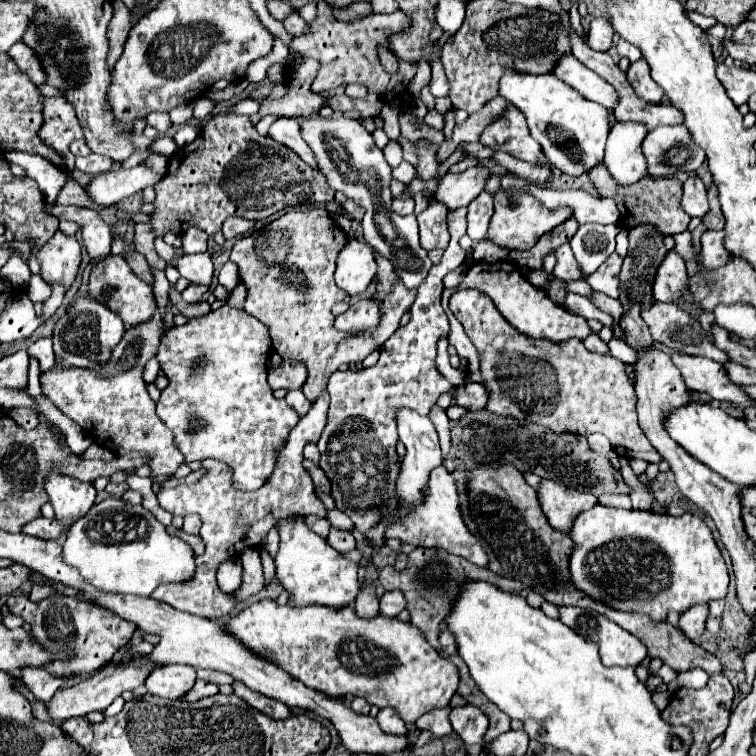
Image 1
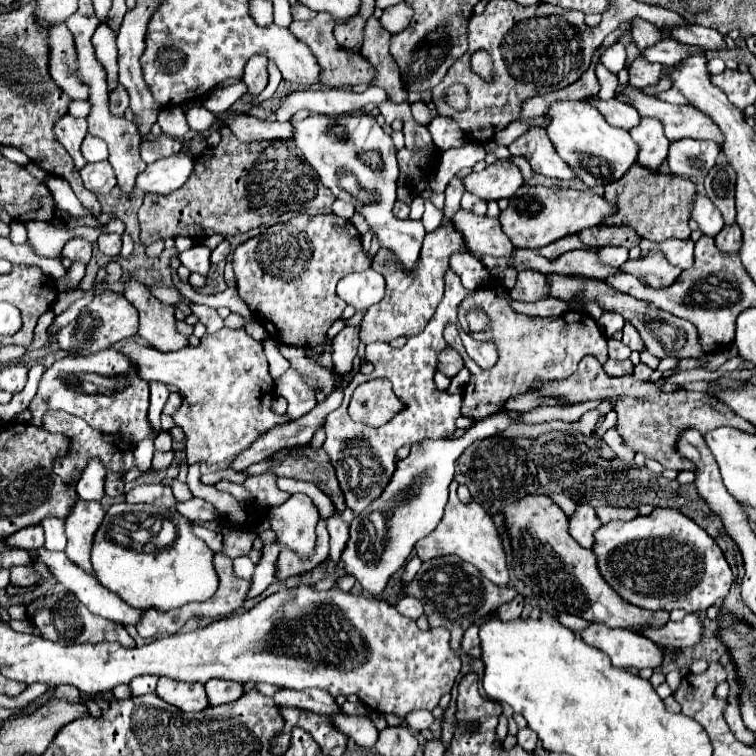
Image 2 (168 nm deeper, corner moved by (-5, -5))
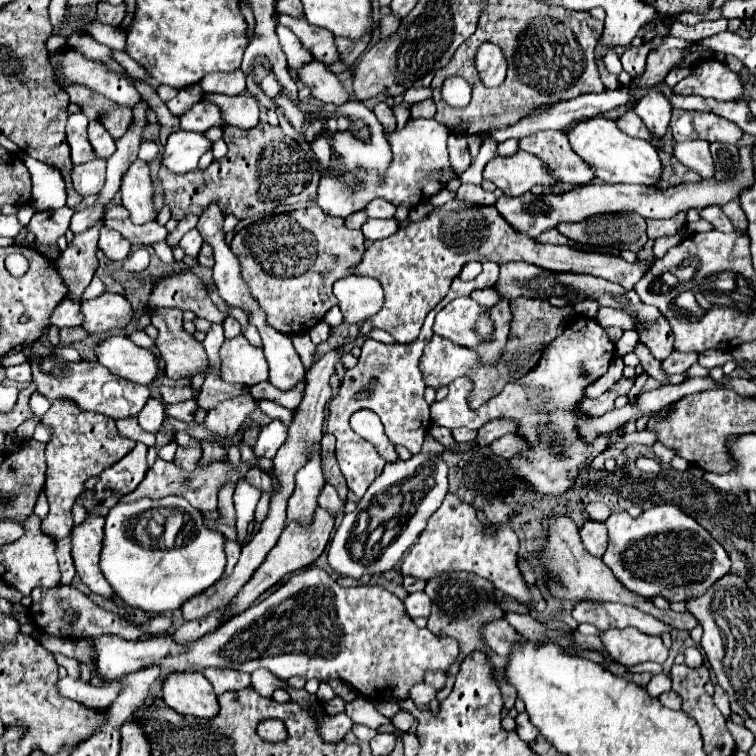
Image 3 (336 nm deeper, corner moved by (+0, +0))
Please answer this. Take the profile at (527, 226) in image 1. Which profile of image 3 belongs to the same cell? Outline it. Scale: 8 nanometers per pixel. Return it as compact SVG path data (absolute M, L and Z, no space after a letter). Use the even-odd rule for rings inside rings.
M753 144L739 148L739 170L735 176L725 178L725 180L701 180L697 184L681 184L681 186L671 186L671 188L655 188L655 186L633 186L633 184L585 184L577 186L571 192L565 194L543 194L535 196L531 192L509 198L509 196L499 196L495 202L495 208L505 216L505 220L519 232L537 238L541 232L555 228L559 222L577 222L585 220L595 214L605 214L605 212L635 212L643 218L673 218L677 212L683 210L701 210L707 206L725 206L731 200L739 200L741 192L753 184Z

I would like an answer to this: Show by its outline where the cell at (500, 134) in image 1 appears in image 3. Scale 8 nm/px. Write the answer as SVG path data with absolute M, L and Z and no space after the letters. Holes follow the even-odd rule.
M545 130L521 138L521 150L545 160L551 166L551 172L561 182L581 186L593 180L593 170L589 168L589 164L585 164L585 160L581 160L573 152L567 136L559 130Z

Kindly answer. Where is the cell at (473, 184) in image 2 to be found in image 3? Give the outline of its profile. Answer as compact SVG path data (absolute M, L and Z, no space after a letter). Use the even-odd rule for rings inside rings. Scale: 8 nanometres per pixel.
M519 150L509 158L493 158L483 170L483 178L489 178L507 196L521 196L535 186L551 188L559 180L549 174L549 166L537 156Z

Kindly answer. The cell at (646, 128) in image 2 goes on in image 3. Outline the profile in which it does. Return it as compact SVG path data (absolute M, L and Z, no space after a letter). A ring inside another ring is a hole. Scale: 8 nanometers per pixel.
M651 90L647 92L635 106L635 114L645 122L645 126L661 138L669 126L671 120L671 110L673 106L669 104L669 98L661 90Z

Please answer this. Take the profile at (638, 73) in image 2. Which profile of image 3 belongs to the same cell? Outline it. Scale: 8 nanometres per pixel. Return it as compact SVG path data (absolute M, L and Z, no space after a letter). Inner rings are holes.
M643 44L639 48L635 46L627 46L623 56L621 56L621 62L623 62L623 70L627 74L631 74L631 78L637 78L641 76L641 72L645 70L645 60L647 60L647 54L649 54L649 46Z

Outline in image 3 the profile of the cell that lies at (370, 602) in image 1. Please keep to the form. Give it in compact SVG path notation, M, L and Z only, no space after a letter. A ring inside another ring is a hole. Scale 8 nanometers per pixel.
M415 454L411 460L399 460L393 464L387 464L383 474L369 486L361 502L351 514L345 514L341 520L331 546L329 546L329 564L335 572L343 572L343 576L361 578L367 568L371 572L385 572L399 564L405 550L417 542L417 536L425 530L427 520L431 514L441 506L443 498L447 494L447 464L437 454Z

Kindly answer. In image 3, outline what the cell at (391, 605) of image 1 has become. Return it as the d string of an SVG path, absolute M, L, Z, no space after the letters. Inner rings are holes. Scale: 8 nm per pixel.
M415 592L415 594L409 594L405 598L405 610L411 618L417 618L417 616L423 616L423 618L429 618L429 612L431 612L431 600L425 592Z

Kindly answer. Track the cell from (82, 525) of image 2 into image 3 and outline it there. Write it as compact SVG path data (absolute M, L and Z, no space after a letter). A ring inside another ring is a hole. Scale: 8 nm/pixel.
M89 516L81 526L73 528L71 540L73 540L75 568L77 568L77 574L81 576L83 584L87 584L93 594L109 598L115 592L99 568L103 524L105 524L105 520L101 516Z

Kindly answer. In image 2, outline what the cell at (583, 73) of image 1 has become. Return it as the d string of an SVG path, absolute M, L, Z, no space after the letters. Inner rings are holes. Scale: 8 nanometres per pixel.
M590 95L586 97L588 103L592 103L610 125L622 127L622 129L632 129L634 125L638 125L638 111L632 105L626 105L624 101L618 101L618 97L612 97L610 101L600 99L598 95Z

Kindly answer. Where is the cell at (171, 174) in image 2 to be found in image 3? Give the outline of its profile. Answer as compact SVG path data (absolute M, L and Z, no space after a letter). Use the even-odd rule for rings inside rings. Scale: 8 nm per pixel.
M177 130L169 136L161 164L175 174L183 174L197 168L199 158L211 150L211 140L199 132Z

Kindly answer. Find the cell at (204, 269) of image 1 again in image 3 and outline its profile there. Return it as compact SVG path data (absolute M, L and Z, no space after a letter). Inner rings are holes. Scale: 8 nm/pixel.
M197 228L189 230L189 232L181 238L181 242L179 242L179 246L181 246L181 248L185 250L185 254L189 254L189 256L197 256L199 250L201 250L201 244L203 244L203 238L201 238L201 234L199 234Z

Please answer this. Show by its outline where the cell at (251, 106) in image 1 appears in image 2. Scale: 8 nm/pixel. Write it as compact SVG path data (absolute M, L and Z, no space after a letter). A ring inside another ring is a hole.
M368 87L364 93L354 93L348 89L322 89L322 91L298 89L282 97L275 115L278 121L290 121L290 117L296 111L308 109L310 113L318 113L318 115L340 117L342 113L356 113L368 103L378 105L386 99L388 95L380 87Z

